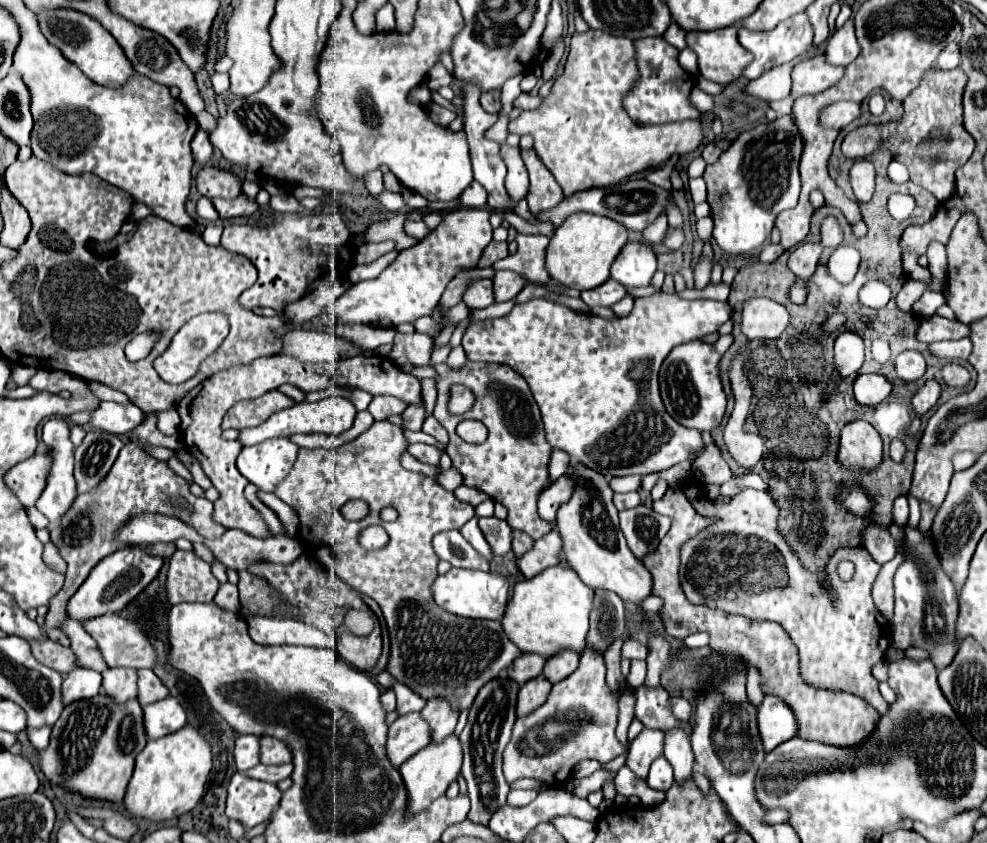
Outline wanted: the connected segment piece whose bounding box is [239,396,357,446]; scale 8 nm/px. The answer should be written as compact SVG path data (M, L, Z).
M335 396L335 398L323 398L319 402L299 402L287 410L281 410L277 414L273 414L267 422L263 422L257 428L245 428L241 430L239 442L243 446L253 446L259 444L263 440L271 440L271 438L287 438L287 436L295 436L293 434L343 434L345 430L349 430L353 426L355 420L355 406L351 404L351 400L343 398L343 396Z

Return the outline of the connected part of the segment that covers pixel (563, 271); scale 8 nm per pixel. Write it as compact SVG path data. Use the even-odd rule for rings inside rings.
M589 212L571 214L561 226L555 228L545 254L547 272L555 282L565 288L591 290L609 280L609 268L621 248L627 244L627 228L607 216Z

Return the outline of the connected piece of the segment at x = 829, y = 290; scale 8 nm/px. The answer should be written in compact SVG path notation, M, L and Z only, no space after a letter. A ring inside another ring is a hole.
M789 252L781 254L771 264L757 262L749 268L739 270L733 284L731 284L731 294L729 294L731 320L735 326L733 328L735 344L731 346L723 360L728 363L731 362L735 354L733 352L739 350L743 346L743 342L749 344L751 354L745 360L743 368L745 368L745 374L749 378L749 384L753 388L753 398L751 398L751 414L749 414L749 419L746 419L746 426L748 431L759 434L765 440L765 454L753 470L746 471L741 470L741 466L737 466L737 462L729 454L723 440L723 429L733 410L734 399L732 396L728 397L721 426L715 428L711 432L711 436L715 438L719 450L723 452L723 458L735 474L757 472L767 482L769 492L777 500L777 506L781 512L781 516L779 516L781 534L793 544L793 550L799 554L803 564L807 564L811 570L825 572L825 564L827 564L829 556L841 546L859 546L859 534L861 534L861 520L857 520L855 516L845 516L845 512L841 512L841 508L837 508L837 504L833 504L833 496L829 496L829 492L833 492L833 484L837 484L837 480L847 478L847 470L839 468L839 460L837 460L839 434L841 434L843 426L861 418L861 420L871 422L871 426L877 428L877 432L881 434L883 460L875 470L867 472L867 478L869 478L869 484L877 484L877 510L879 510L881 520L885 520L885 524L891 524L893 500L901 494L907 494L909 486L911 486L911 474L913 474L919 434L911 438L911 436L907 436L905 428L911 424L911 404L909 404L911 392L917 390L915 384L921 386L921 378L913 384L903 384L893 374L893 360L889 360L885 366L879 366L877 362L873 362L871 372L879 372L893 382L893 392L891 392L893 398L891 400L897 400L897 402L889 402L889 406L885 402L883 410L881 410L881 406L875 408L875 406L857 404L853 400L855 376L839 378L839 374L835 370L833 342L835 342L837 334L835 332L833 334L823 332L825 320L835 312L845 314L845 318L849 318L849 320L839 330L847 328L847 330L857 332L865 340L867 348L871 348L871 342L875 338L887 340L892 359L906 350L919 351L927 360L927 369L923 375L925 381L934 379L941 383L943 380L939 368L947 360L935 357L929 352L929 344L919 342L915 338L915 330L921 324L921 318L917 314L901 312L895 304L895 298L881 310L873 310L873 308L863 306L859 302L859 288L861 286L853 284L853 282L851 284L839 284L827 272L827 264L825 264L827 260L821 260L815 274L807 280L807 302L803 306L793 304L789 298L789 288L793 286L797 276L789 270L787 258L789 258ZM753 296L771 298L789 310L789 314L791 314L789 326L777 340L767 340L767 342L757 344L757 340L749 342L743 336L740 330L743 302L753 298ZM905 322L909 322L909 326L899 326ZM811 382L837 382L837 384L835 384L835 390L829 392L829 396L825 400L811 402ZM893 438L901 438L907 444L907 454L905 454L901 464L895 464L889 456L889 442Z

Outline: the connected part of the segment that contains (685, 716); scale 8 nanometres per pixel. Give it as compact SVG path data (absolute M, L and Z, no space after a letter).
M675 696L669 698L667 708L673 712L673 716L677 716L677 720L683 720L683 722L689 722L691 712L693 712L693 708L691 708L691 704L689 704L687 700L683 700L683 698L675 698Z

